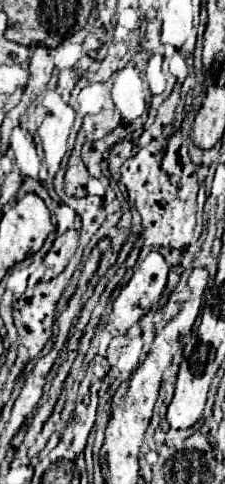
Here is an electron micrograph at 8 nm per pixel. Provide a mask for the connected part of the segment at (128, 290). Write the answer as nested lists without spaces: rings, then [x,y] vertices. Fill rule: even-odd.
[[[151,251],[141,261],[141,265],[135,269],[131,281],[123,287],[123,291],[119,293],[119,297],[113,303],[111,319],[107,323],[107,329],[111,331],[111,335],[125,335],[131,325],[135,325],[143,315],[149,313],[149,309],[159,301],[159,297],[161,297],[161,293],[163,293],[163,289],[167,285],[167,273],[169,273],[169,267],[165,263],[163,255],[157,253],[157,251]]]

